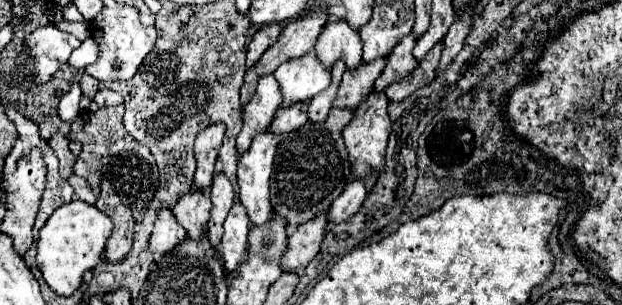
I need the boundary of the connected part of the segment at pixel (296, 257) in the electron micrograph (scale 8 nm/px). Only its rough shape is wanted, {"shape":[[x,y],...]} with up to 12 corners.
{"shape":[[327,213],[299,225],[289,237],[283,271],[301,273],[319,253]]}

